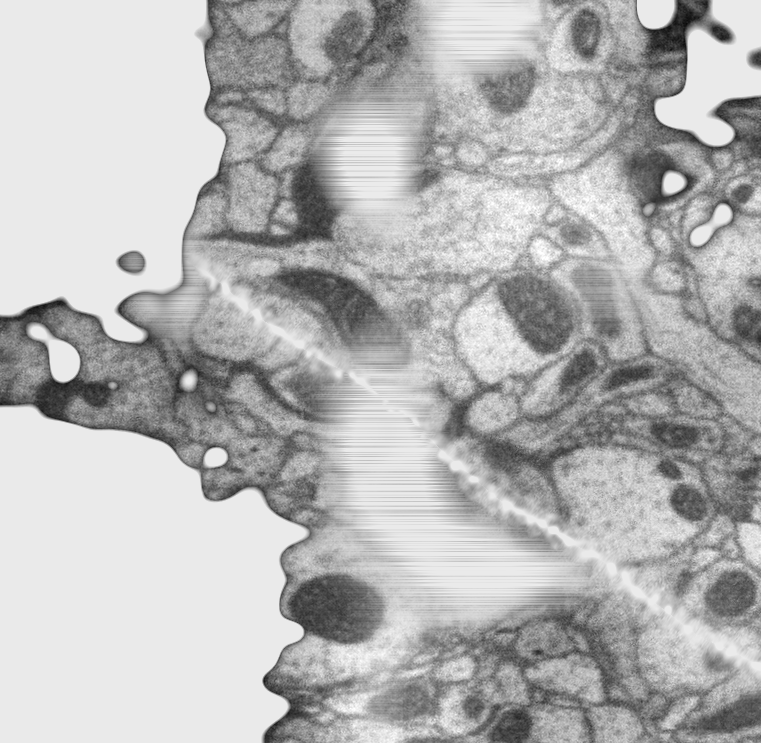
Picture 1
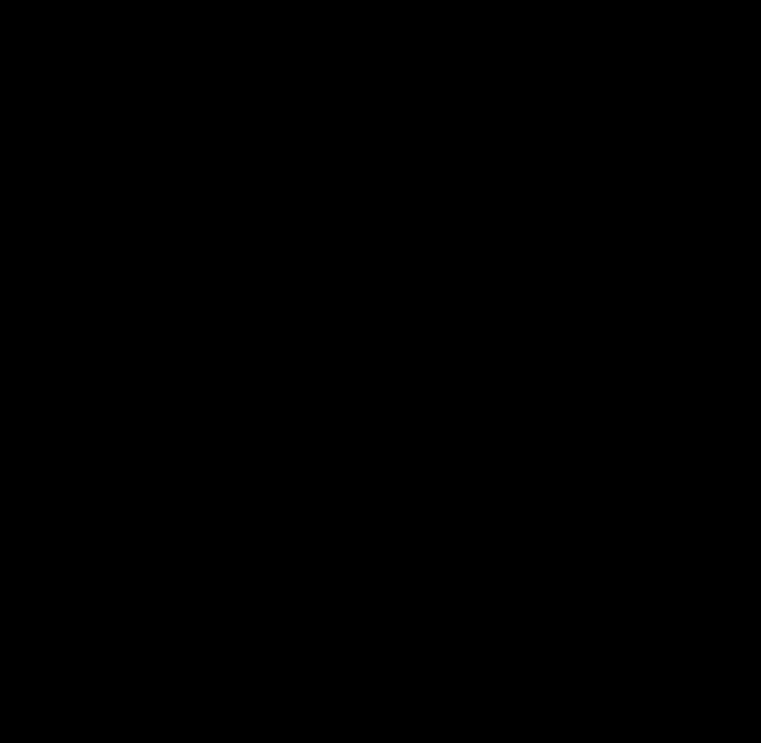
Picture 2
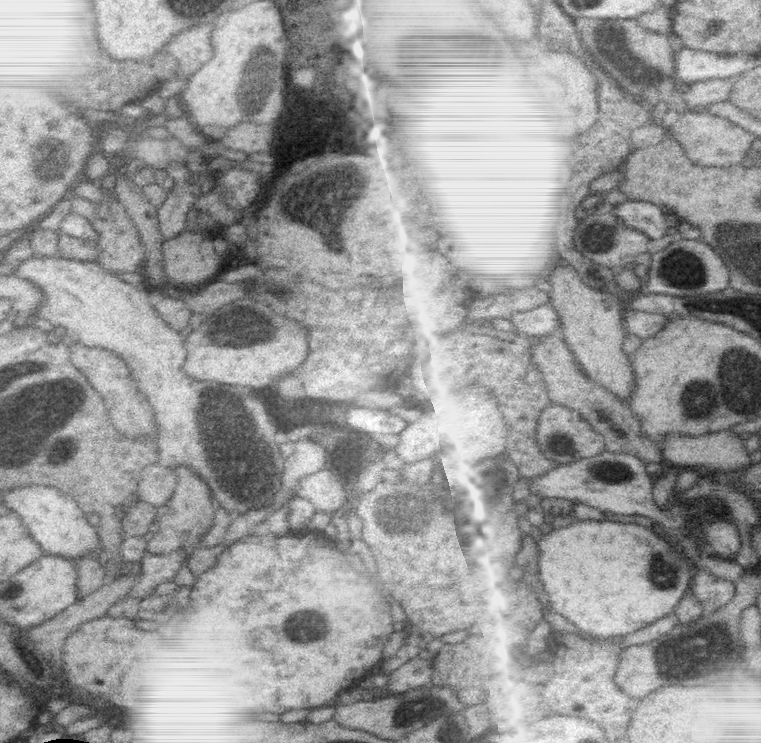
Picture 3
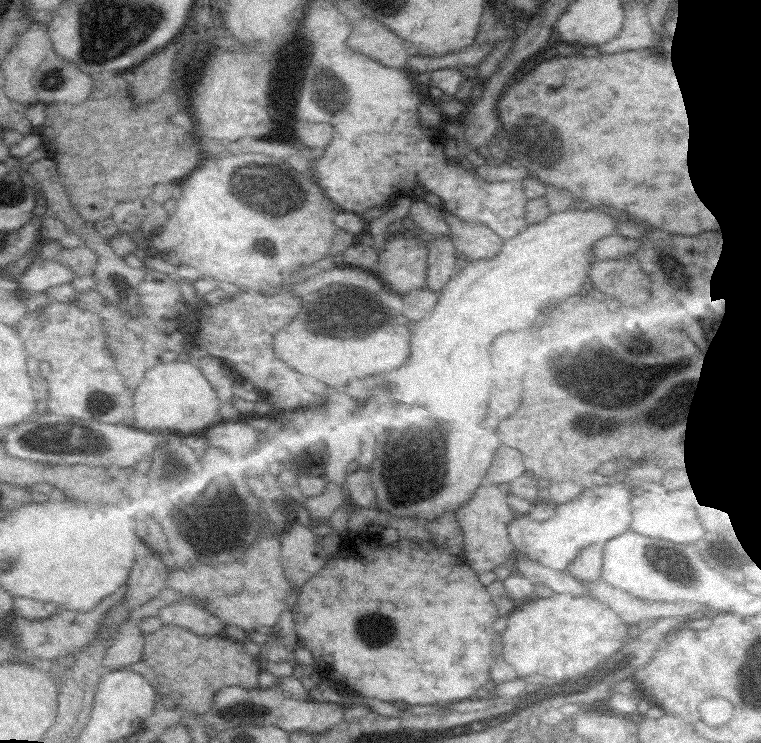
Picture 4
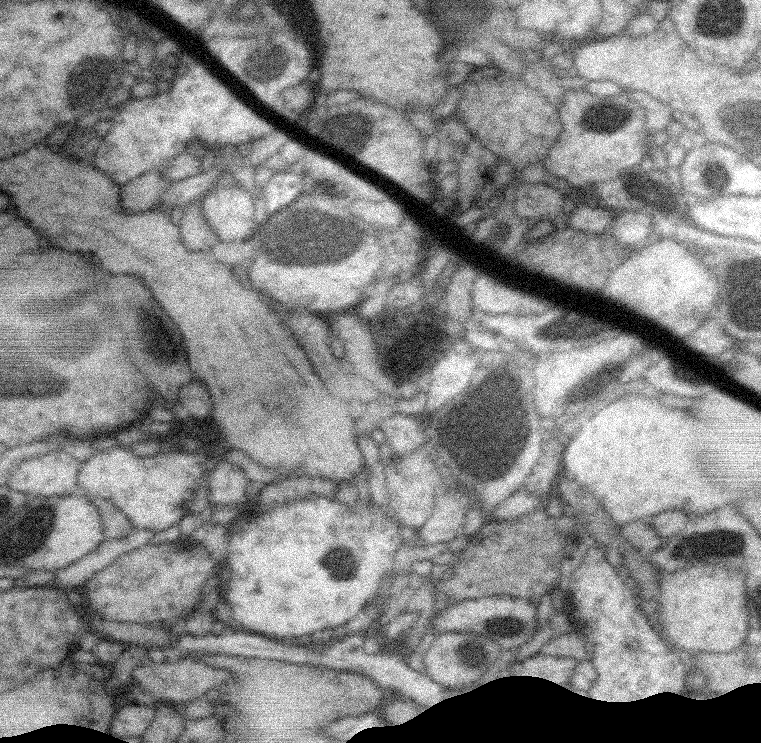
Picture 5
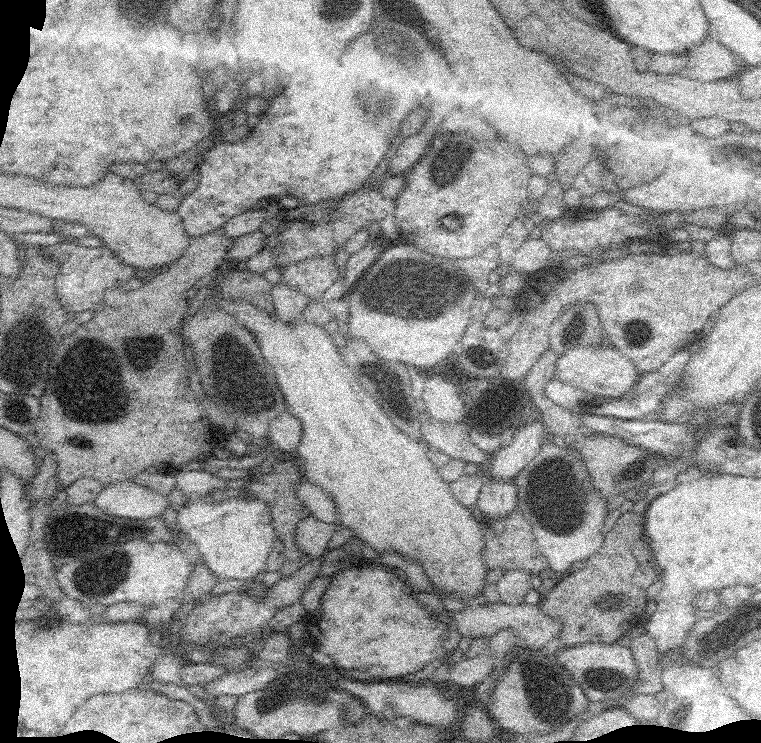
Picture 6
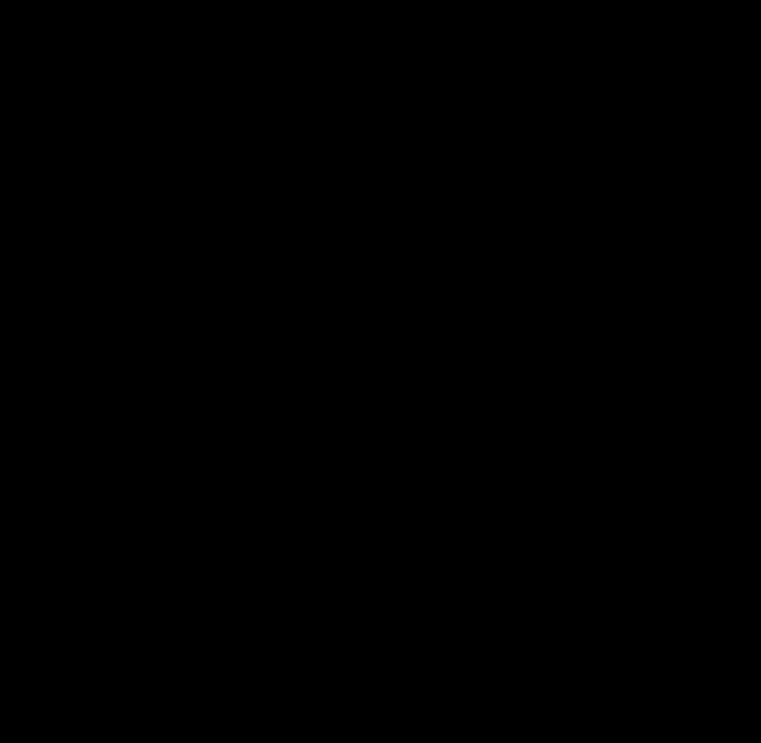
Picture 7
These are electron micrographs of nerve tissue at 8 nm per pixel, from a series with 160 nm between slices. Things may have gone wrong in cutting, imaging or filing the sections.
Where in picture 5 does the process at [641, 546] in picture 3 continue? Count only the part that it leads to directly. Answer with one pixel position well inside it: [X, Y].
[636, 460]

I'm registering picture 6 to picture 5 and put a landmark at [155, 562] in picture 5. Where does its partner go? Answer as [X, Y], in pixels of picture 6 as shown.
[236, 587]

